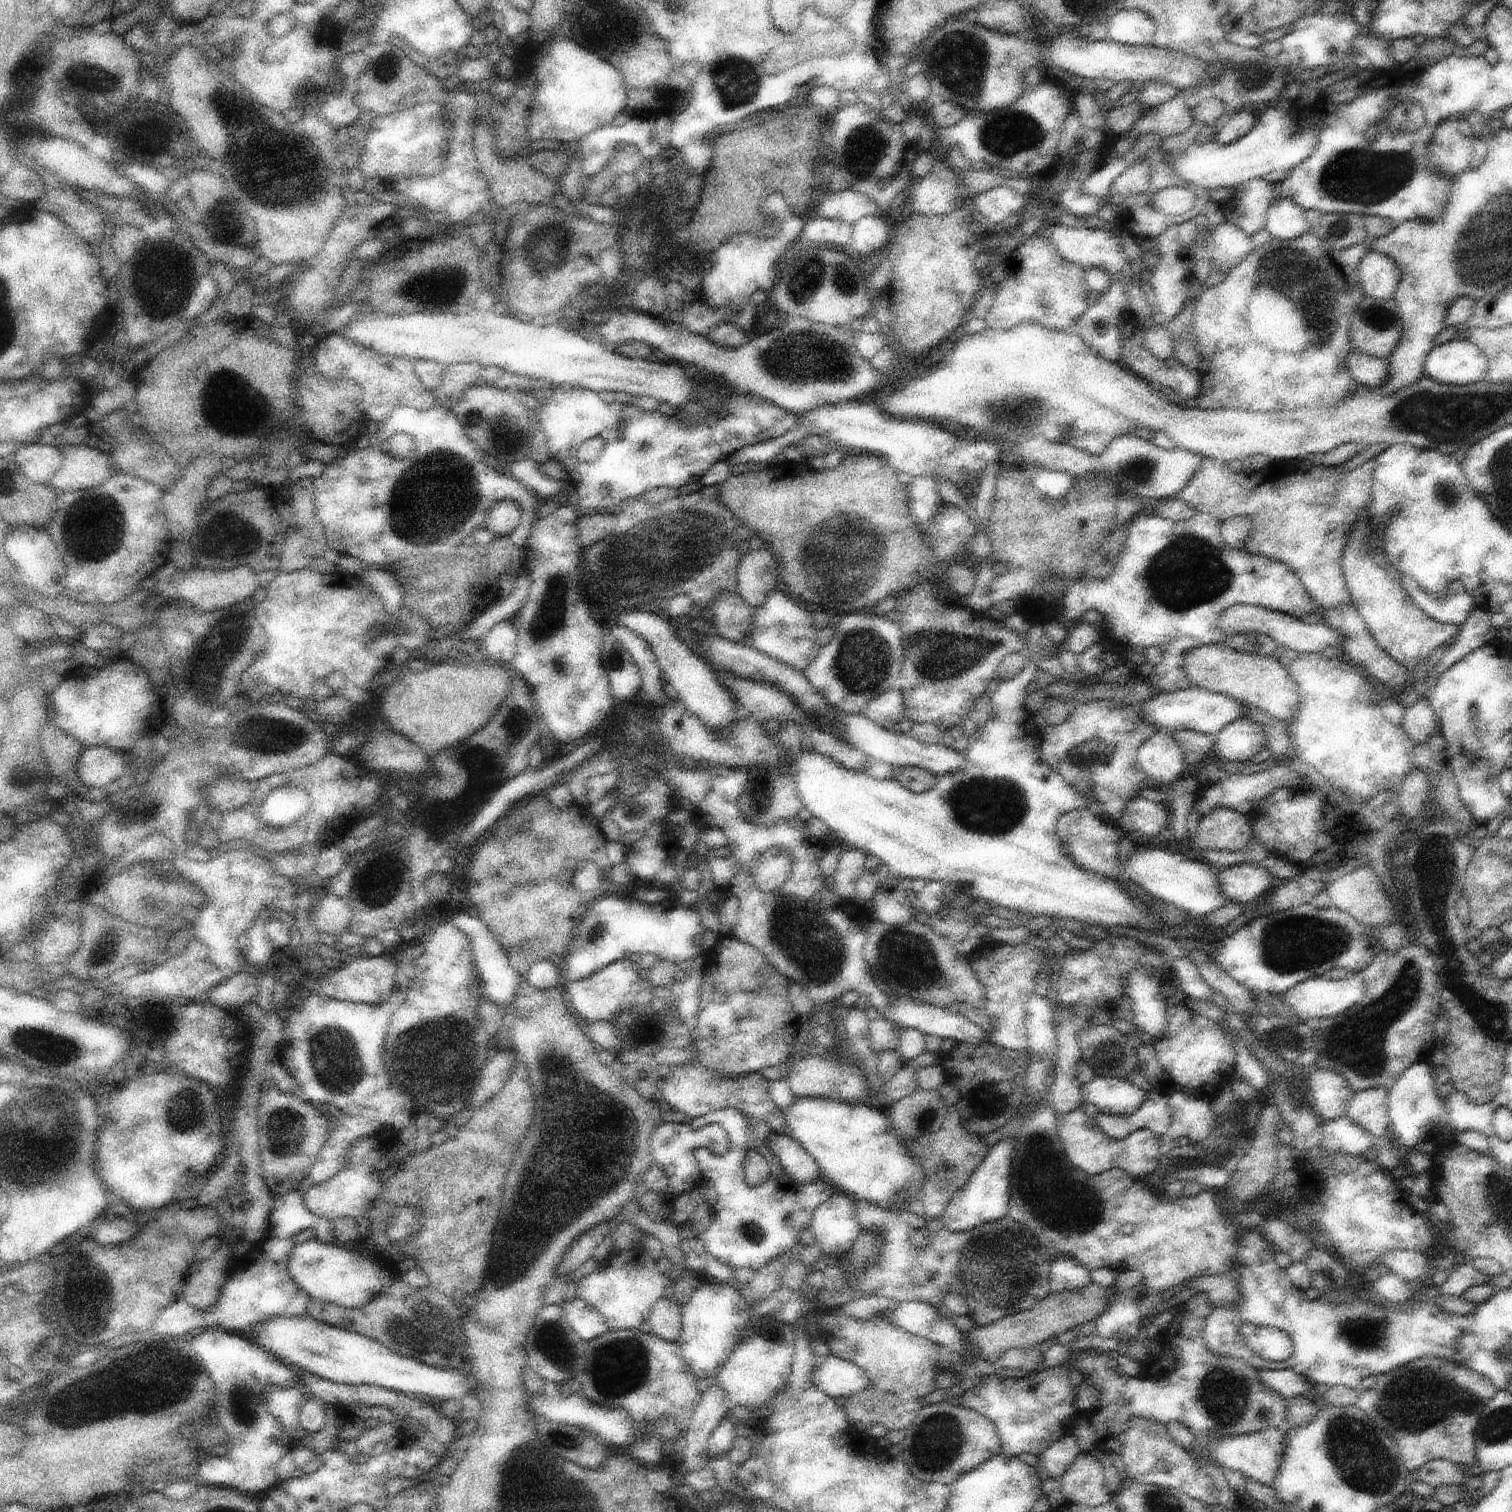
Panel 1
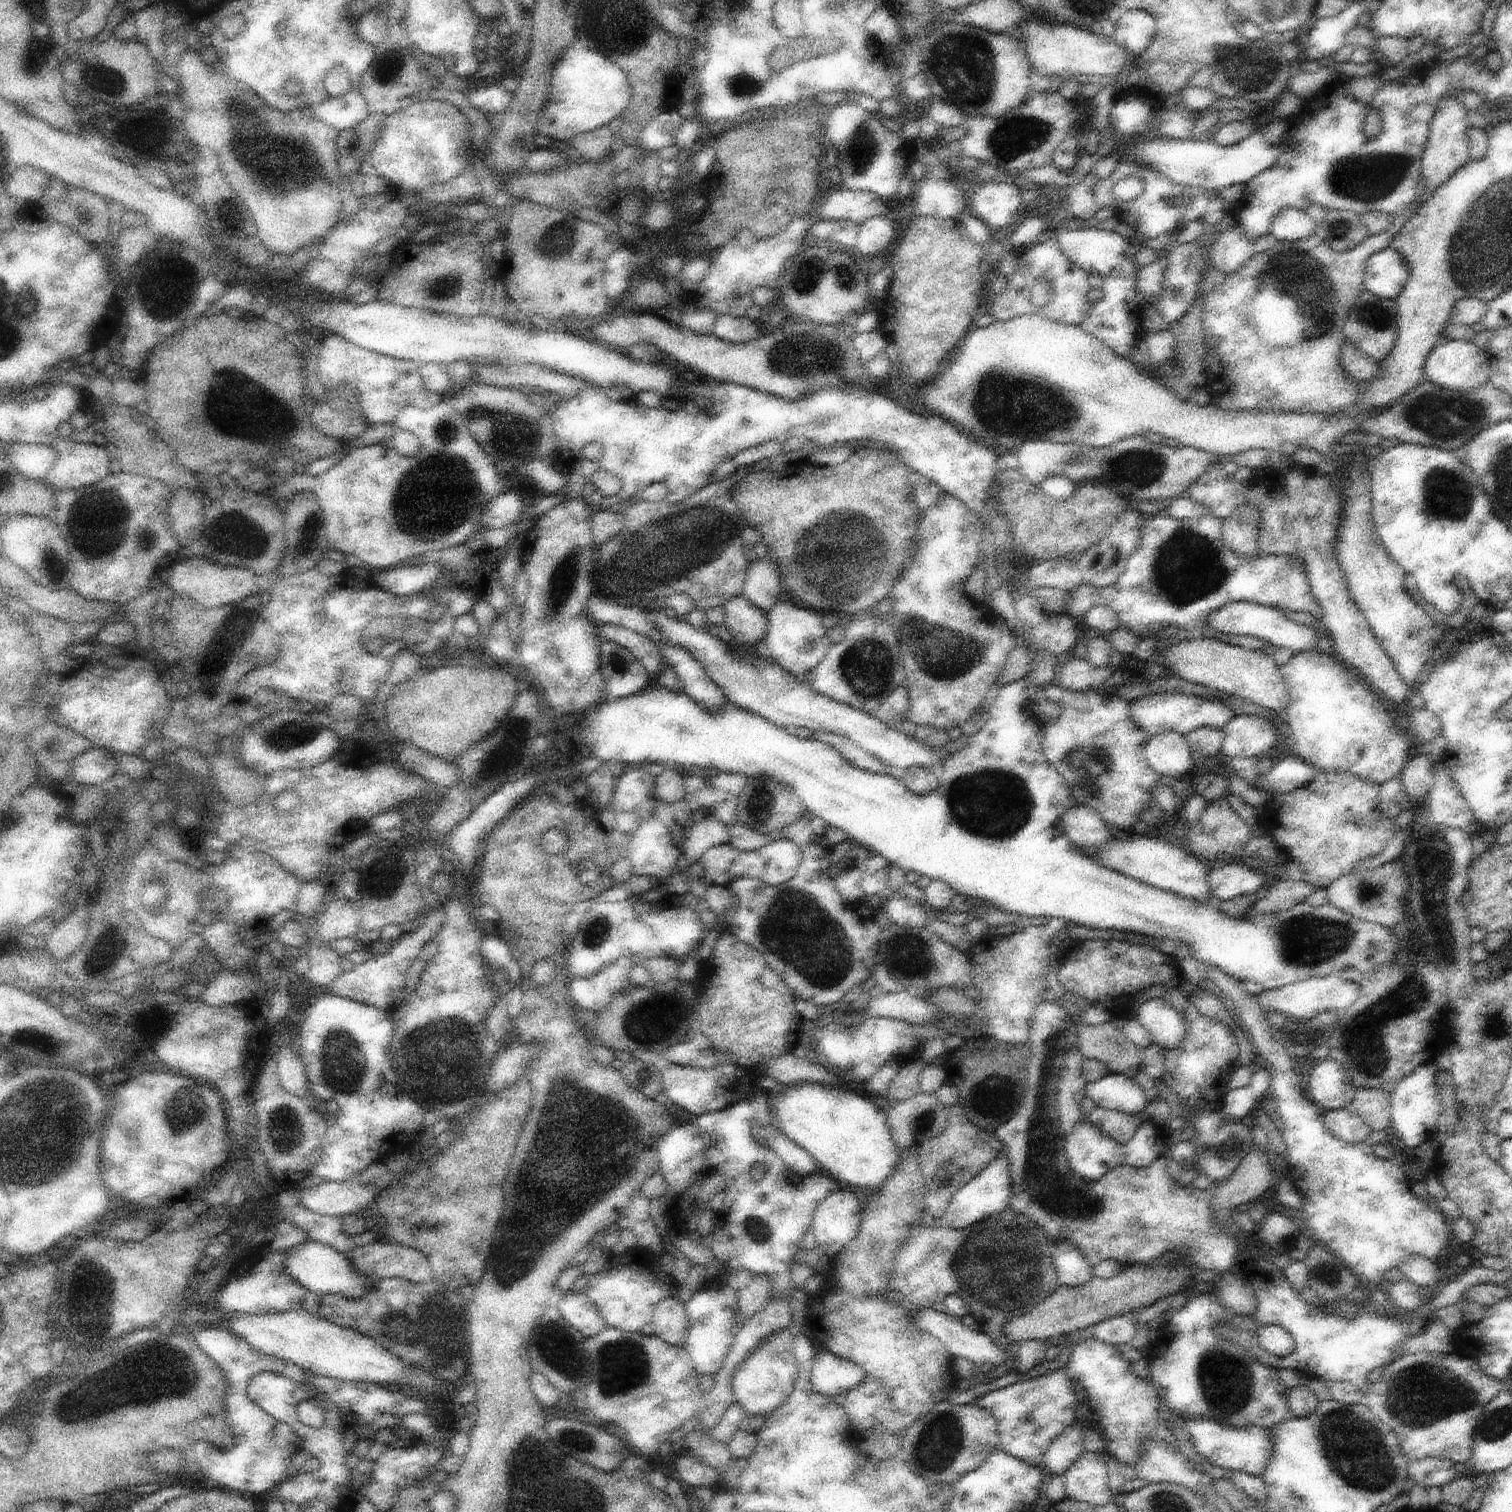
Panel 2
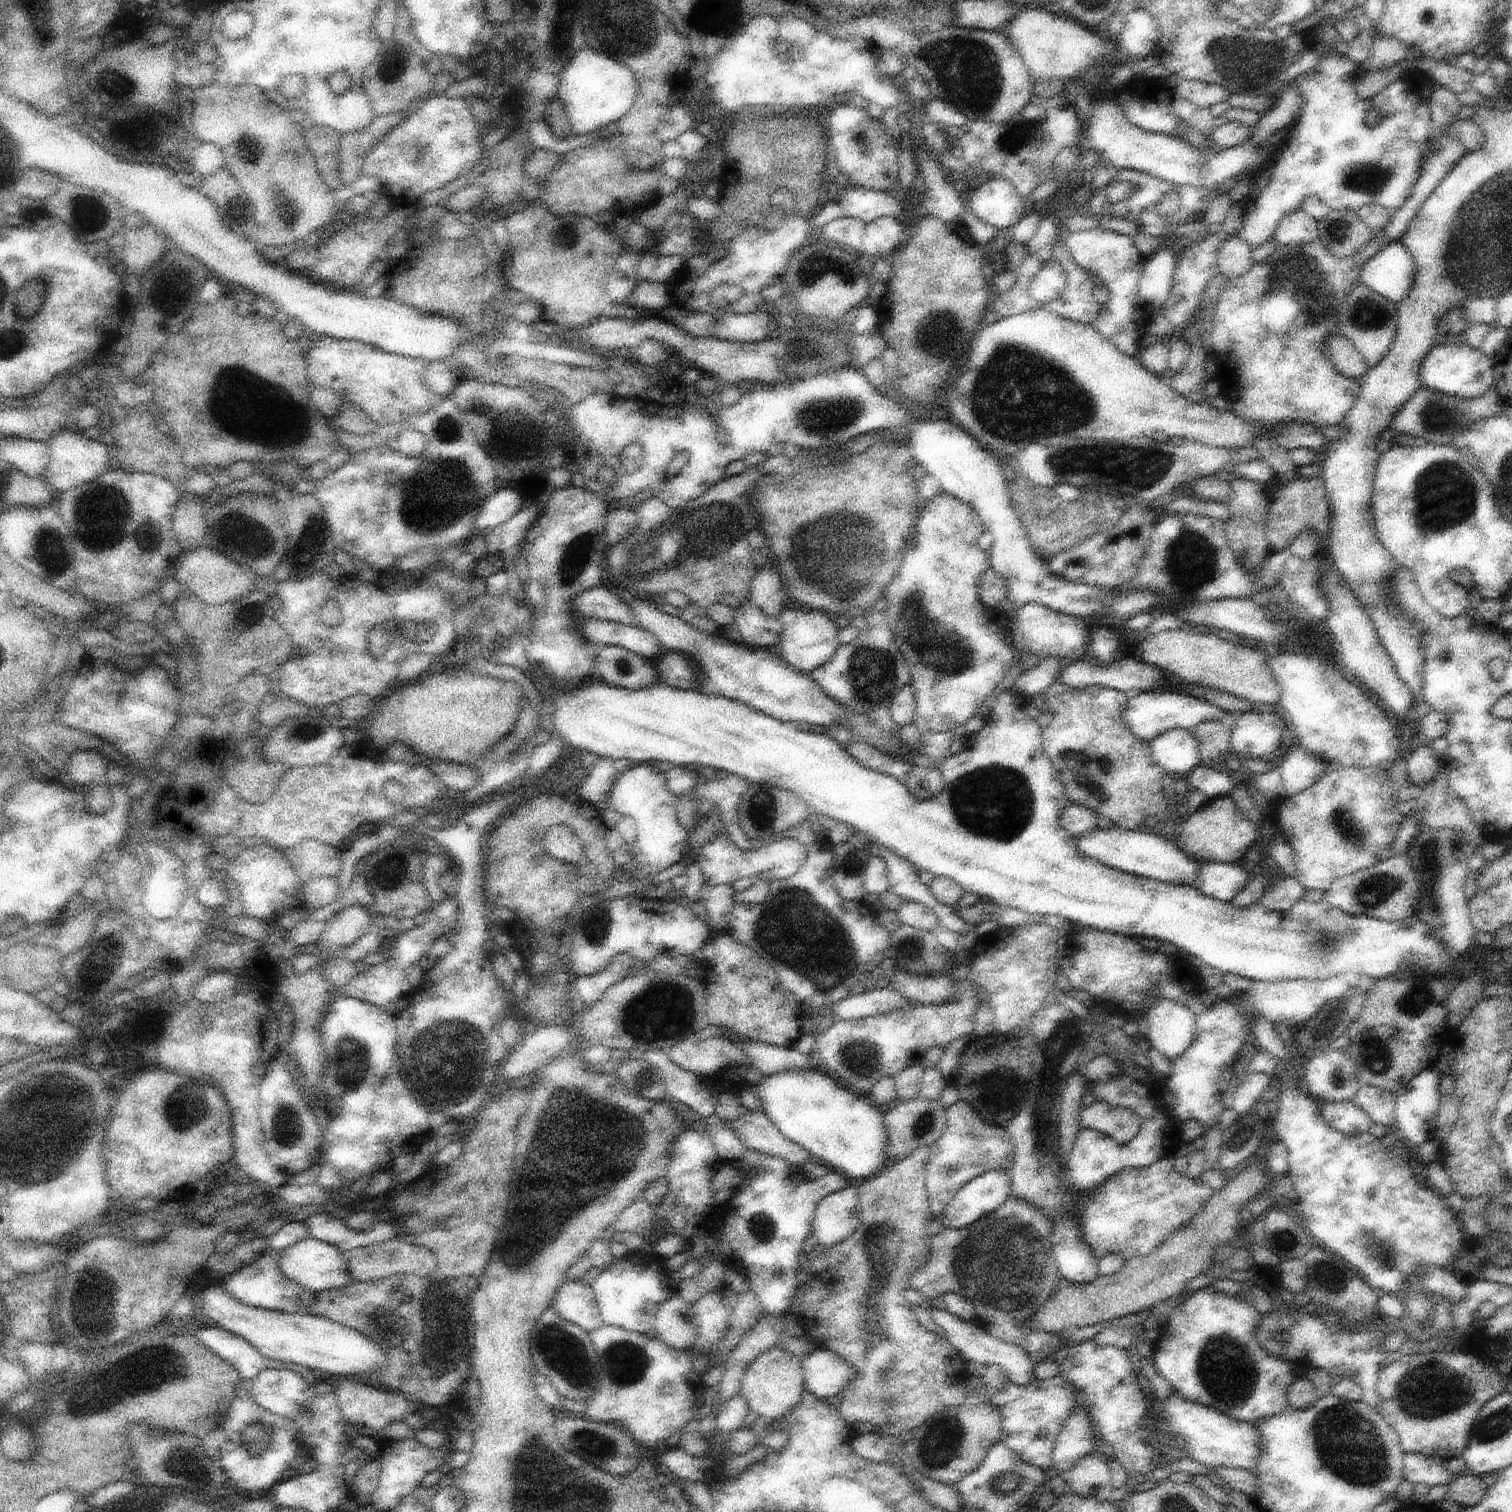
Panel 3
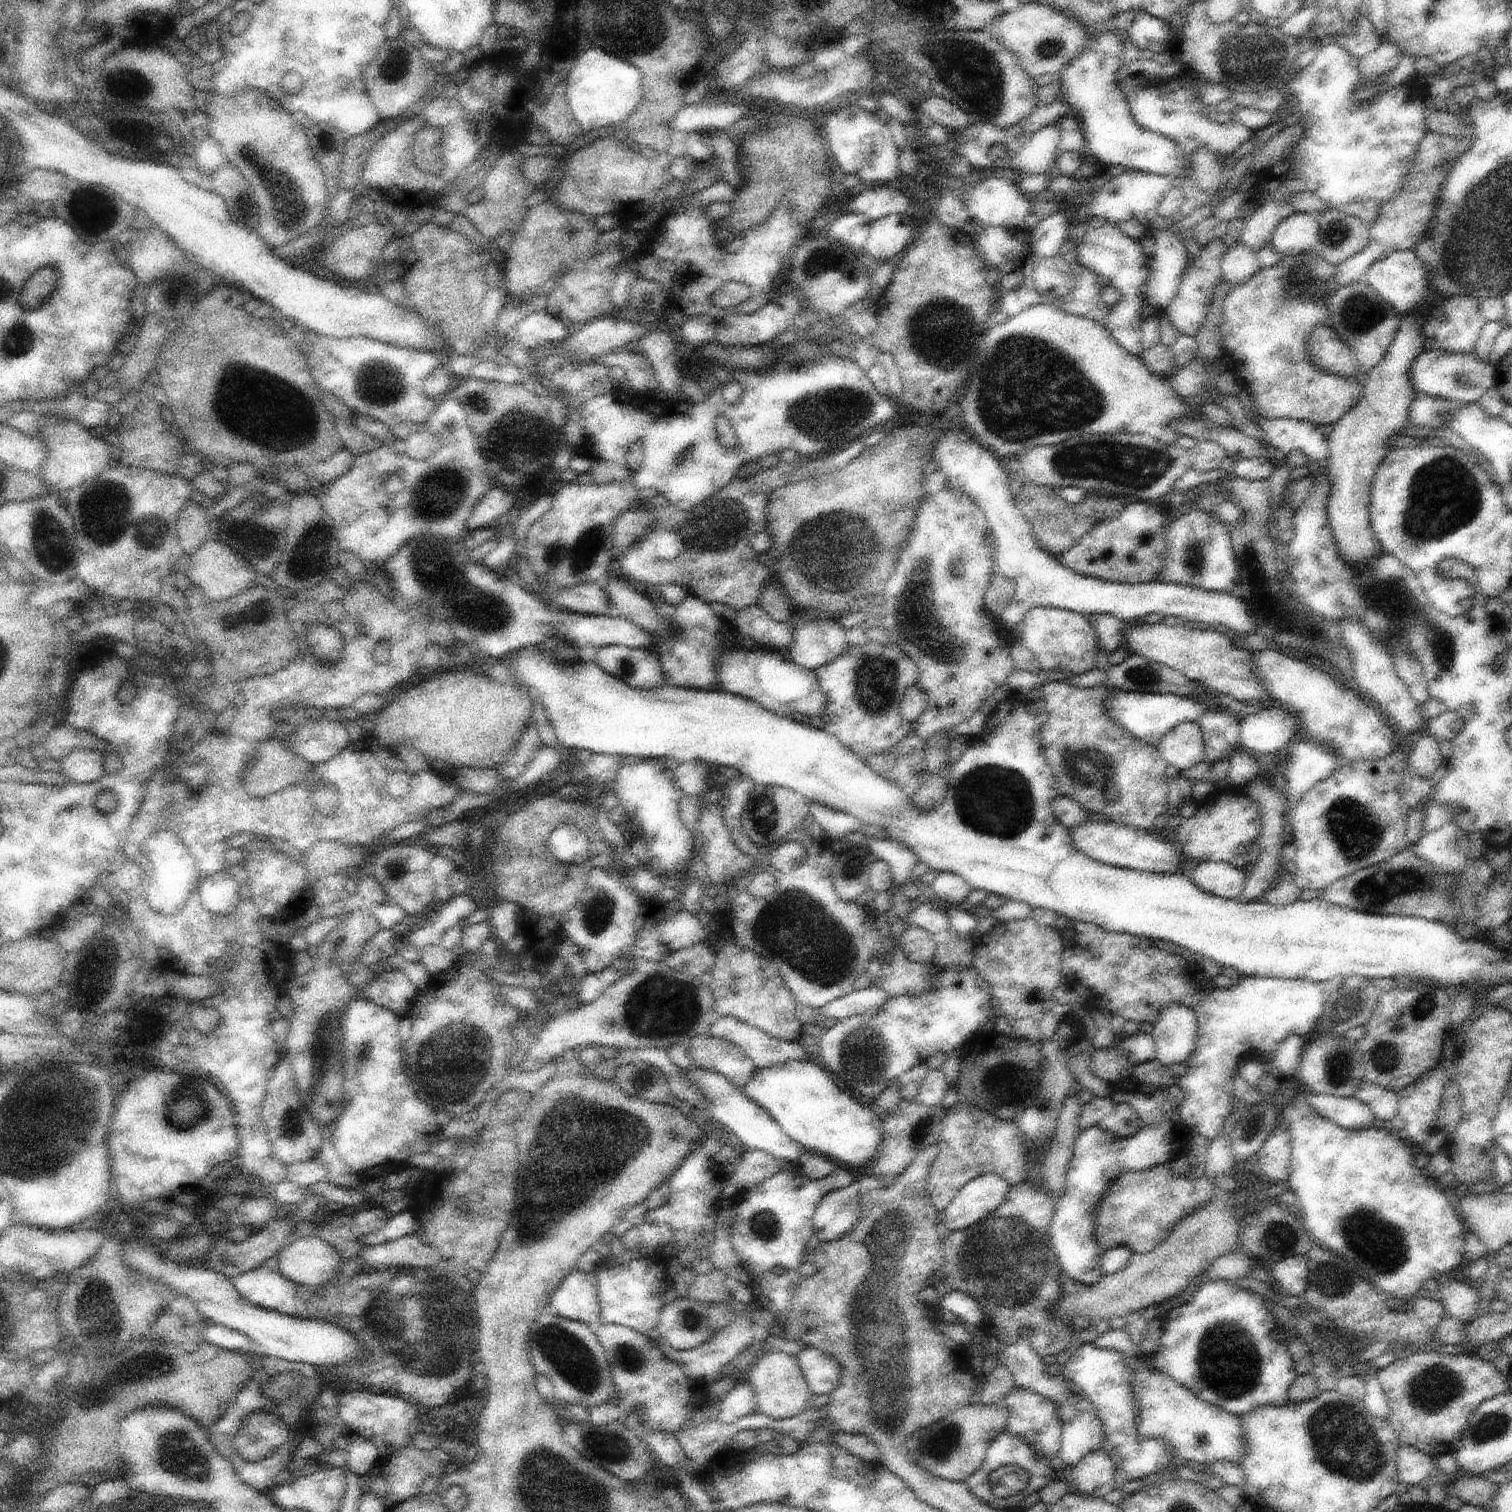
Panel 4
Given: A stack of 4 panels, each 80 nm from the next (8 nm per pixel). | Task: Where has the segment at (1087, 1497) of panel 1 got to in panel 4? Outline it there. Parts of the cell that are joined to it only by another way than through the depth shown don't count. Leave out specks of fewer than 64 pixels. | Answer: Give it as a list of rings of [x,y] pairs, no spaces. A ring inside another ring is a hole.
[[[1106,1447],[1091,1452],[1071,1469],[1068,1475],[1073,1489],[1101,1498],[1117,1490],[1119,1462],[1108,1453]]]

